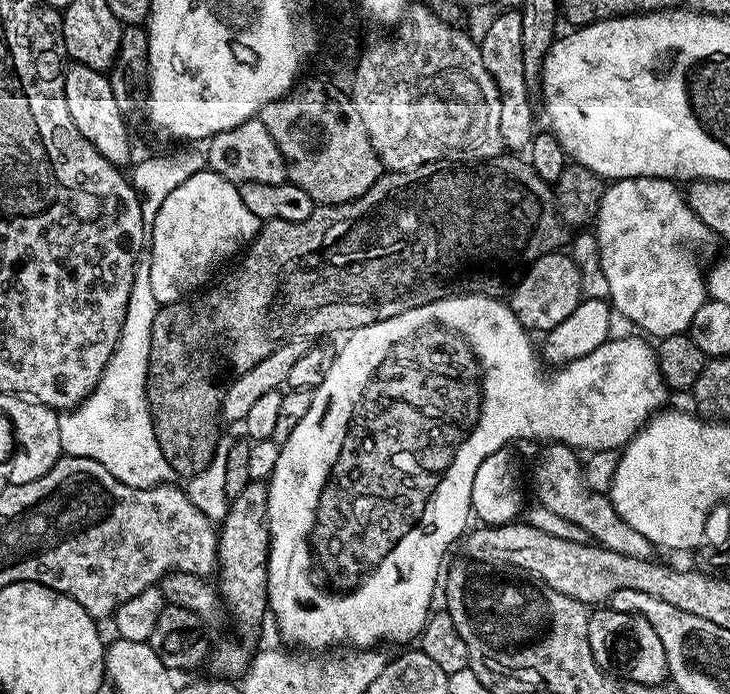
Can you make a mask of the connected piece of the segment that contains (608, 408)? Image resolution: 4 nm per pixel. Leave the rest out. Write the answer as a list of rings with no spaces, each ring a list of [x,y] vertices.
[[[449,294],[440,297],[438,300],[431,300],[428,304],[422,306],[414,306],[412,310],[406,310],[402,314],[394,314],[394,318],[386,318],[374,322],[370,326],[362,326],[355,328],[353,332],[347,333],[344,345],[333,355],[332,365],[326,374],[326,378],[312,392],[312,401],[310,402],[310,410],[302,417],[302,422],[298,422],[298,426],[294,426],[294,434],[290,434],[290,438],[286,438],[286,442],[280,445],[280,453],[278,454],[277,465],[266,483],[268,486],[268,533],[272,535],[270,542],[270,554],[268,555],[268,612],[270,616],[276,619],[276,628],[280,631],[280,636],[285,640],[285,645],[297,644],[300,648],[332,648],[337,646],[347,646],[352,650],[363,650],[365,648],[376,648],[383,640],[393,640],[394,643],[400,644],[403,640],[415,641],[419,637],[420,632],[424,628],[424,624],[428,621],[430,613],[433,611],[432,595],[437,595],[438,581],[442,576],[442,569],[445,567],[444,555],[448,552],[448,547],[452,543],[459,541],[465,535],[466,529],[469,527],[468,516],[470,520],[470,509],[472,506],[472,487],[474,486],[474,474],[478,474],[478,466],[482,466],[482,462],[486,462],[486,458],[490,454],[494,454],[498,449],[505,446],[515,445],[515,440],[540,440],[539,442],[559,442],[568,445],[570,448],[583,450],[588,448],[589,453],[602,451],[604,449],[623,449],[624,445],[648,423],[650,417],[661,411],[665,407],[664,403],[668,400],[670,389],[665,384],[660,367],[656,361],[656,353],[653,345],[648,345],[647,339],[636,336],[624,336],[621,340],[609,338],[602,346],[598,346],[598,350],[594,350],[590,354],[586,354],[582,358],[578,358],[574,362],[563,365],[552,377],[548,377],[544,373],[545,365],[538,359],[538,348],[532,345],[533,337],[530,335],[527,328],[524,328],[518,318],[512,312],[511,307],[503,299],[494,296],[482,296],[479,294]]]

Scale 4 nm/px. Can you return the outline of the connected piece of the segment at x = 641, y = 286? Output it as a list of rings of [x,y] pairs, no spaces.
[[[649,176],[613,180],[605,187],[594,221],[601,268],[609,283],[611,307],[630,323],[637,324],[641,333],[649,332],[644,334],[655,338],[687,333],[694,314],[698,314],[698,306],[706,299],[705,277],[692,268],[691,258],[684,253],[684,244],[704,244],[710,239],[710,233],[690,210],[685,193],[676,188],[679,187],[673,181]]]

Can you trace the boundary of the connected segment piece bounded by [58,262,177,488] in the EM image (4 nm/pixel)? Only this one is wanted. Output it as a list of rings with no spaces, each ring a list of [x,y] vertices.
[[[146,262],[137,263],[118,346],[110,362],[104,367],[98,386],[81,404],[67,409],[58,422],[58,434],[62,434],[63,455],[90,458],[106,466],[106,470],[110,470],[110,474],[114,474],[118,482],[135,488],[153,488],[156,484],[170,484],[177,479],[170,462],[166,462],[166,454],[162,454],[162,446],[158,446],[152,411],[148,409],[148,355],[152,345],[154,318],[158,314],[160,305],[154,298],[154,290],[150,290],[150,266]]]

